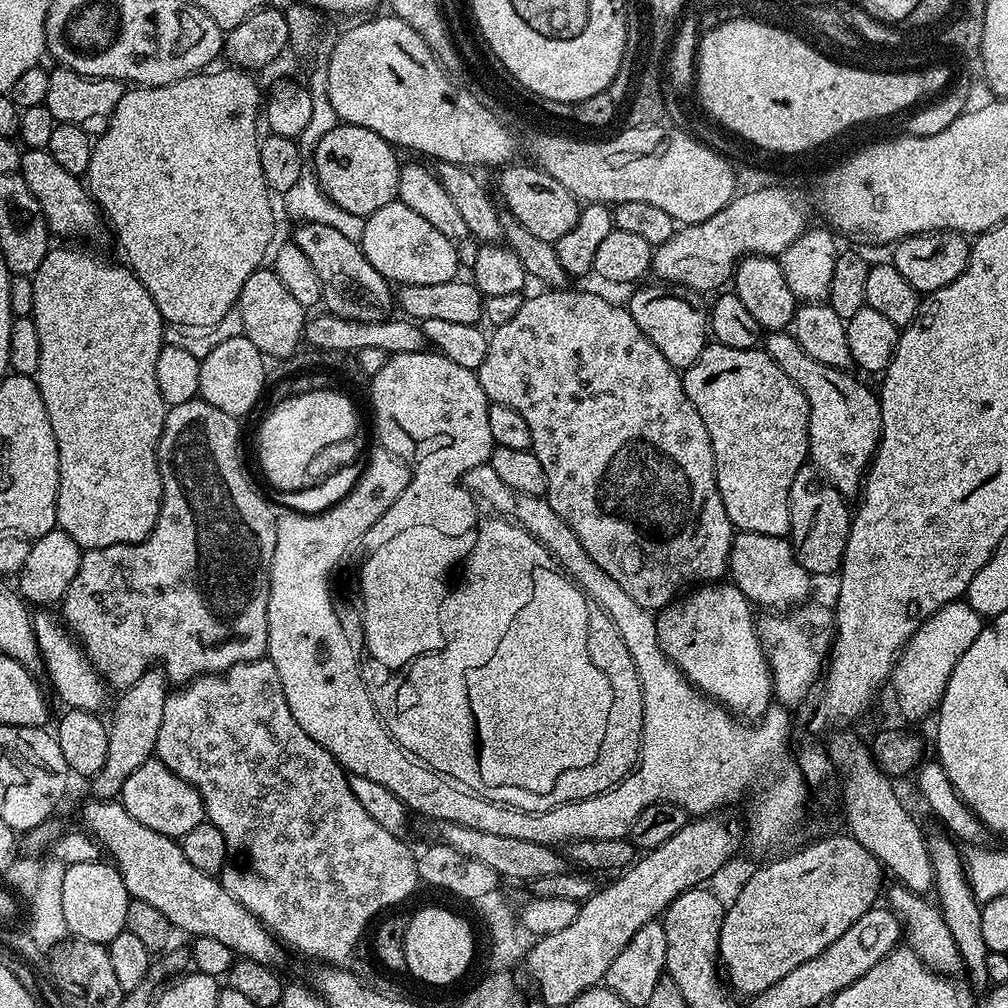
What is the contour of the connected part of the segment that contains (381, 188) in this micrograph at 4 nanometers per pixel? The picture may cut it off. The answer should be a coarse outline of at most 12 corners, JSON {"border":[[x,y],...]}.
{"border":[[343,122],[310,168],[342,210],[397,199],[402,160],[374,130]]}

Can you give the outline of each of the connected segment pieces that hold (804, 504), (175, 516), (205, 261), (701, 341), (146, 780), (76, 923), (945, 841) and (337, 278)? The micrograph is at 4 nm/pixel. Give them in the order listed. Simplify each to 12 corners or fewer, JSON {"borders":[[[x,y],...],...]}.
{"borders":[[[823,472],[790,486],[792,549],[813,578],[839,573],[853,513]],[[171,405],[164,497],[62,619],[109,689],[268,655],[276,512],[237,417]],[[129,87],[86,187],[160,317],[222,322],[273,247],[262,88]],[[675,284],[626,307],[662,358],[686,369],[709,343],[709,305]],[[158,759],[142,762],[118,802],[142,826],[183,838],[204,799]],[[115,864],[67,865],[62,907],[75,939],[107,946],[130,897]],[[947,831],[927,833],[934,898],[963,971],[987,989],[981,901]],[[300,224],[294,243],[322,282],[323,307],[385,319],[394,288],[357,241]]]}

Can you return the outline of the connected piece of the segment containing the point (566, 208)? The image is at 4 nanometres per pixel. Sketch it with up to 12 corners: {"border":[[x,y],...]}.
{"border":[[531,163],[499,169],[499,203],[534,237],[561,240],[581,201]]}

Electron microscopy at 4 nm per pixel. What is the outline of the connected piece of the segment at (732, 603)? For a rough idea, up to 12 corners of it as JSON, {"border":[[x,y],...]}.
{"border":[[708,582],[655,613],[658,642],[748,722],[774,704],[753,605]]}

